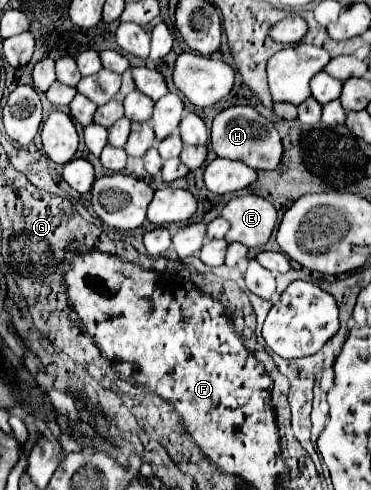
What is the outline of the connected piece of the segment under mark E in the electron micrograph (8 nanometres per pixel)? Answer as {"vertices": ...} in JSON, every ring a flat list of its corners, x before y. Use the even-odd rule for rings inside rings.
{"vertices":[[237,195,223,207,221,217,231,225,225,235,229,243,239,241,249,249,259,249,273,233,277,209,259,195]]}

